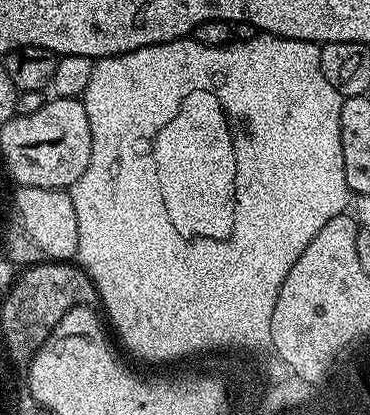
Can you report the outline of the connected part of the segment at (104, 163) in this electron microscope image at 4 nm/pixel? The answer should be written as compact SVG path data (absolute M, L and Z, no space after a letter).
M257 32L246 42L234 40L227 46L208 46L199 44L192 38L176 38L163 44L155 44L147 48L132 50L126 54L117 54L113 58L99 58L94 61L91 72L91 84L87 84L83 101L87 108L87 124L91 124L91 160L87 160L87 172L75 180L75 184L69 190L71 204L75 204L75 224L79 224L79 248L77 249L76 261L82 270L93 281L93 287L97 290L100 305L105 305L121 342L137 358L145 362L173 362L183 360L189 355L189 349L201 346L214 346L221 342L230 342L234 346L257 346L257 332L265 326L265 306L275 306L275 300L279 300L279 288L283 288L283 280L287 280L287 272L295 265L295 260L303 256L303 248L319 236L319 228L327 224L327 220L335 220L335 216L346 213L351 206L351 195L347 188L347 176L343 172L343 144L339 136L339 112L341 111L342 97L335 88L331 88L327 76L323 76L323 68L319 64L321 46L307 40L295 40L284 38L278 34Z

